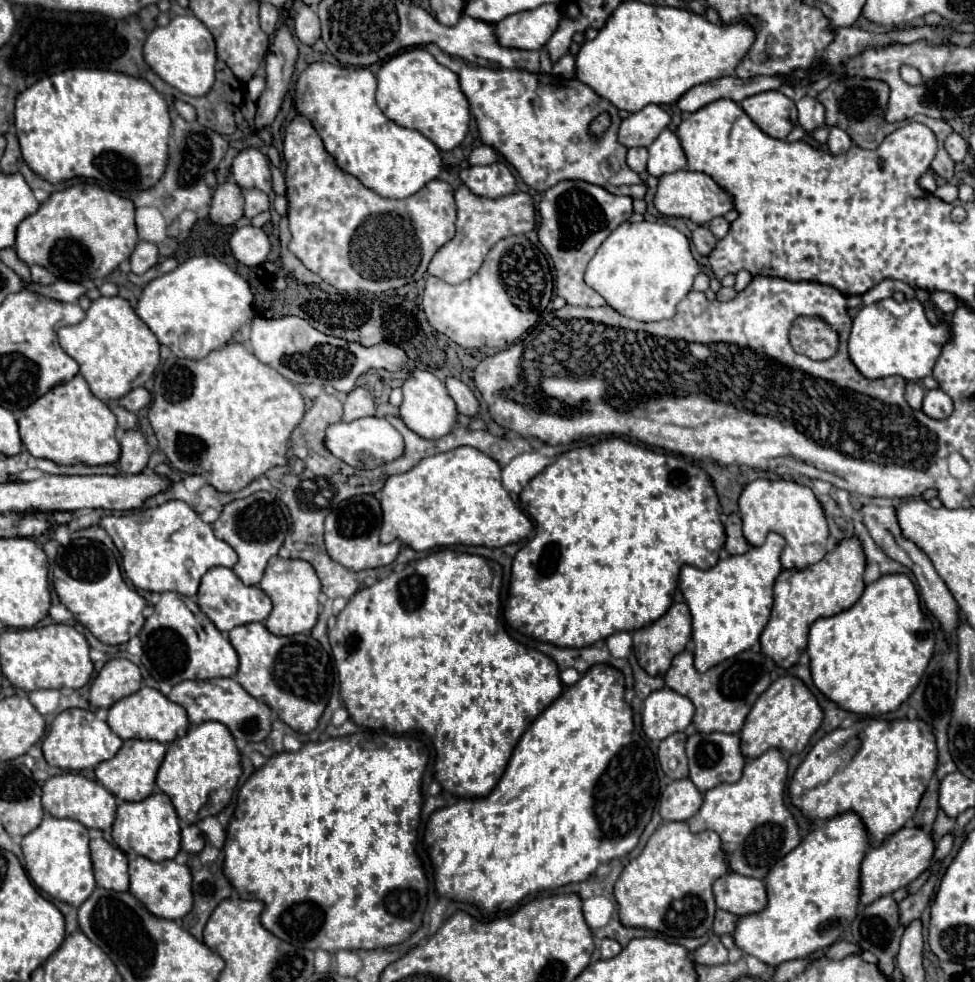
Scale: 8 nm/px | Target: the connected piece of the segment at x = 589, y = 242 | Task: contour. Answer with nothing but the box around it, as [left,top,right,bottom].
[539,181,633,307]

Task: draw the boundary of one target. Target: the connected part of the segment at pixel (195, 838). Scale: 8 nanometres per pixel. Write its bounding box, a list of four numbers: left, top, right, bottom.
[181,825,205,853]

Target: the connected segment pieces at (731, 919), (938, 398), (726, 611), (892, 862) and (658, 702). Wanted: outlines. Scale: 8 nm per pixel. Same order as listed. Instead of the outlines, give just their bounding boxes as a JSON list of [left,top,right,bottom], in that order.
[[713,909,737,935],[923,389,953,419],[679,533,785,671],[859,827,935,907],[641,687,695,741]]

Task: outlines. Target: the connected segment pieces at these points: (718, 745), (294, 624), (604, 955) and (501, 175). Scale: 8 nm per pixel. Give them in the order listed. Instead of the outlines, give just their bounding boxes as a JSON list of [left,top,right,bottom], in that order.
[[687,731,745,793],[259,557,321,635],[599,939,623,959],[459,161,515,199]]

